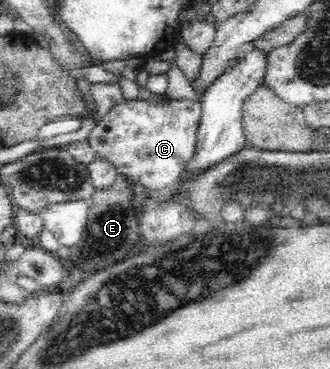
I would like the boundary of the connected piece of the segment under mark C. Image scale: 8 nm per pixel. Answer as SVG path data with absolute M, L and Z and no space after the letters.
M169 99L167 102L128 100L113 106L89 132L88 142L96 155L115 165L118 174L128 176L141 189L154 193L173 186L180 180L184 166L195 152L201 103L191 99Z

